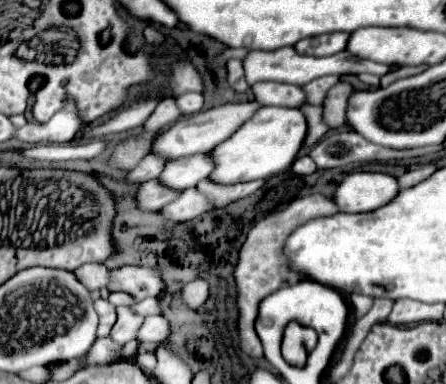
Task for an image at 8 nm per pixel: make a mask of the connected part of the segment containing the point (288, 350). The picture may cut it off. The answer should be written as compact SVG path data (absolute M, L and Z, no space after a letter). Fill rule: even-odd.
M289 322L285 328L285 336L283 336L283 358L295 366L303 366L307 358L307 350L303 348L305 344L301 338L301 330L303 326L299 322Z

